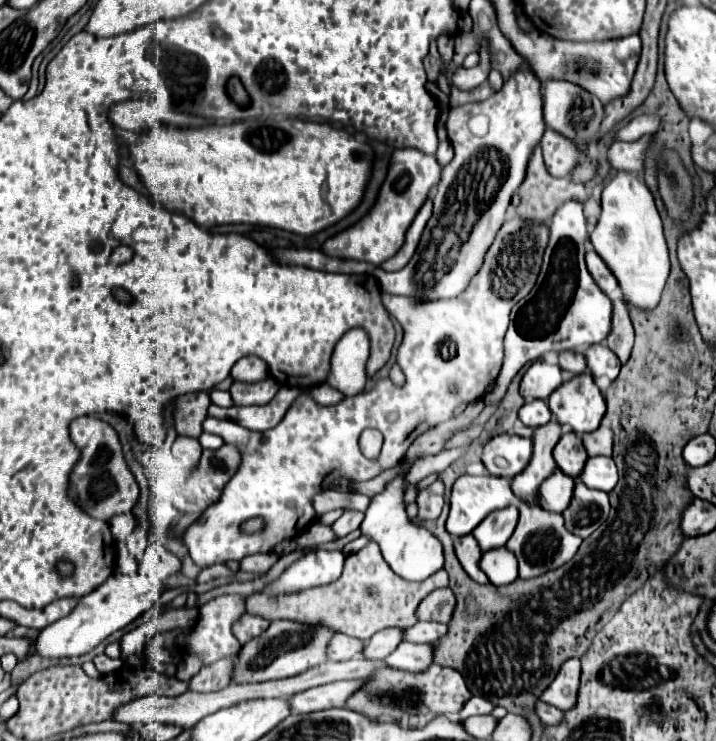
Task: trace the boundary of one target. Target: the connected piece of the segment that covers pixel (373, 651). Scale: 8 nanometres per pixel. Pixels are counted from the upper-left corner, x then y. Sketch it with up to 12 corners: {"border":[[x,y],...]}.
{"border":[[400,628],[376,632],[364,644],[364,658],[384,660],[402,642]]}

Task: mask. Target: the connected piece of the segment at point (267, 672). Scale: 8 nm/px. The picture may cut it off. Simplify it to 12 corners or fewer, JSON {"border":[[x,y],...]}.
{"border":[[276,620],[242,646],[232,682],[302,674],[332,632]]}

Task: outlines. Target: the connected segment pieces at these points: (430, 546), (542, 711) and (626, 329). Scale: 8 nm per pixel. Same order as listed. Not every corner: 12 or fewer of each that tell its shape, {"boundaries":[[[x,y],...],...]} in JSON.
{"boundaries":[[[404,476],[372,498],[360,530],[400,578],[442,568],[442,544],[408,520]],[[540,702],[536,714],[544,724],[556,724],[562,710]],[[614,300],[606,346],[624,364],[634,342],[626,302]]]}

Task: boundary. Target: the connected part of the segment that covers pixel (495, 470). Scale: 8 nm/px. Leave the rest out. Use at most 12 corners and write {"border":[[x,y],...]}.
{"border":[[500,434],[482,462],[494,476],[514,478],[532,456],[532,440]]}

